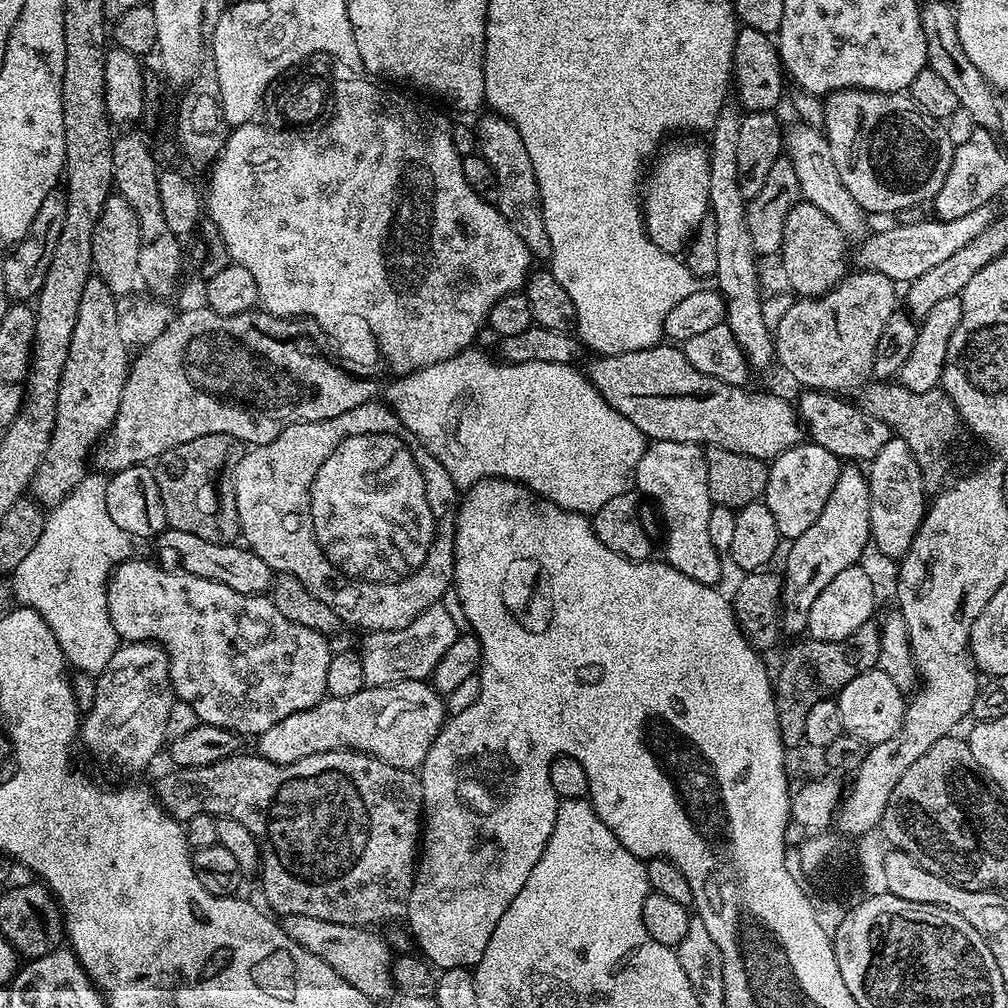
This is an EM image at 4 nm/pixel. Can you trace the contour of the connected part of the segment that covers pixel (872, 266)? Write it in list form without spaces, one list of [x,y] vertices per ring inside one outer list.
[[[978,207],[963,218],[938,220],[929,218],[926,222],[914,222],[888,228],[866,239],[856,254],[856,266],[863,271],[886,274],[896,284],[908,284],[941,262],[950,262],[968,244],[983,237],[985,230],[996,218],[993,207]]]

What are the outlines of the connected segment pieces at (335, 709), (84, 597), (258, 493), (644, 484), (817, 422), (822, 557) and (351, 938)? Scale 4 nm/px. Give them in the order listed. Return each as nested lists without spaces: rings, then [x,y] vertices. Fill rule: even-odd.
[[[423,680],[398,681],[385,688],[365,687],[350,698],[328,696],[282,722],[255,741],[255,751],[275,764],[298,762],[310,754],[351,750],[377,756],[390,766],[419,770],[446,719],[446,700]]]
[[[85,474],[72,493],[47,513],[42,538],[38,538],[34,550],[30,550],[11,573],[10,592],[17,605],[33,608],[48,623],[54,638],[58,638],[65,661],[75,671],[77,668],[80,672],[100,674],[107,669],[118,647],[118,637],[108,613],[108,579],[123,560],[133,555],[134,540],[118,530],[114,518],[110,518],[110,510],[106,510],[107,479],[99,480],[92,475]]]
[[[379,399],[366,402],[362,406],[354,406],[354,410],[346,410],[346,414],[338,414],[338,418],[330,418],[322,422],[291,424],[286,426],[286,430],[282,430],[282,434],[278,434],[278,438],[274,438],[269,444],[257,444],[249,447],[241,455],[236,467],[236,501],[238,502],[238,518],[240,519],[240,536],[247,548],[254,554],[258,554],[258,558],[262,558],[262,562],[266,562],[266,566],[270,566],[273,573],[285,572],[286,574],[294,574],[294,578],[298,578],[298,582],[302,582],[302,586],[306,586],[306,590],[310,590],[310,594],[314,594],[314,598],[322,598],[322,602],[326,602],[326,606],[330,606],[330,610],[340,608],[340,613],[344,612],[344,615],[341,616],[341,621],[345,625],[352,628],[364,628],[363,630],[368,632],[398,630],[399,628],[410,626],[418,618],[416,612],[422,614],[420,608],[426,611],[424,604],[427,604],[428,607],[431,606],[428,600],[431,600],[433,604],[436,603],[432,596],[435,596],[438,602],[440,602],[445,599],[447,592],[449,595],[450,589],[454,584],[452,575],[454,574],[456,558],[448,558],[450,552],[446,550],[446,552],[442,552],[446,556],[446,560],[436,560],[436,558],[428,560],[428,568],[424,568],[424,572],[420,572],[420,576],[416,576],[416,580],[408,580],[408,584],[396,584],[396,588],[360,588],[360,604],[356,604],[356,616],[352,616],[352,604],[348,604],[348,588],[344,588],[344,592],[336,592],[335,576],[328,576],[327,572],[324,572],[324,576],[312,576],[312,568],[316,568],[316,564],[324,564],[324,560],[320,560],[320,552],[316,552],[316,544],[312,544],[312,524],[308,524],[308,480],[312,480],[312,472],[316,472],[316,464],[320,464],[320,460],[324,460],[324,456],[328,456],[328,448],[332,448],[332,444],[336,444],[336,440],[340,440],[340,436],[348,436],[346,430],[348,430],[348,433],[354,433],[354,430],[346,428],[346,415],[348,416],[348,424],[356,422],[357,433],[367,430],[366,426],[368,424],[394,424],[394,432],[389,432],[386,436],[372,435],[370,436],[370,442],[362,444],[362,448],[358,448],[360,444],[354,446],[354,442],[352,442],[350,444],[352,446],[352,460],[348,460],[344,454],[333,456],[332,460],[324,466],[324,470],[320,472],[320,476],[317,476],[316,492],[313,493],[313,504],[315,505],[316,529],[319,529],[320,540],[323,540],[324,544],[327,545],[328,552],[331,552],[333,560],[337,560],[339,564],[348,567],[348,572],[360,572],[360,576],[396,576],[396,572],[404,572],[404,568],[412,568],[412,564],[420,564],[420,560],[424,560],[424,548],[434,542],[437,523],[432,515],[430,502],[426,498],[426,486],[422,482],[422,474],[420,473],[421,465],[418,463],[418,460],[412,457],[411,450],[404,445],[405,437],[397,434],[401,431],[400,420],[393,414],[387,403],[381,402]]]
[[[658,440],[645,447],[634,473],[634,484],[641,493],[660,503],[664,524],[668,527],[666,562],[674,570],[694,578],[699,584],[719,585],[721,553],[710,542],[710,486],[706,478],[705,449],[698,444]]]
[[[815,390],[801,391],[798,415],[800,423],[806,429],[809,441],[826,450],[830,454],[839,456],[844,462],[871,462],[886,446],[886,442],[893,439],[894,433],[886,422],[874,418],[874,414],[864,411],[863,407],[847,404],[847,399],[831,392],[817,392]]]
[[[856,466],[841,467],[838,482],[822,506],[822,514],[797,540],[787,545],[788,557],[784,560],[782,587],[780,590],[780,626],[785,633],[803,633],[808,626],[810,606],[818,594],[830,586],[830,582],[842,570],[859,565],[864,547],[869,547],[872,527],[870,526],[870,486],[865,473]]]
[[[305,915],[285,916],[282,920],[284,933],[298,946],[310,950],[330,970],[334,970],[354,990],[362,990],[366,998],[377,1002],[387,1001],[394,992],[394,952],[387,939],[379,936],[379,931],[368,926],[357,926],[354,924],[339,924],[338,922],[322,922],[322,918],[306,918]]]

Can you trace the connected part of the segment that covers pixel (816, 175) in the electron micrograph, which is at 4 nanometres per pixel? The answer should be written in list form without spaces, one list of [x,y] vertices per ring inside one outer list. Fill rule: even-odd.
[[[801,122],[794,124],[793,128],[786,132],[786,154],[794,166],[794,174],[798,174],[801,197],[818,206],[818,210],[822,210],[846,234],[862,231],[866,213],[858,206],[858,202],[854,202],[854,198],[850,198],[850,190],[842,186],[842,178],[838,178],[834,158],[830,158],[827,136]]]

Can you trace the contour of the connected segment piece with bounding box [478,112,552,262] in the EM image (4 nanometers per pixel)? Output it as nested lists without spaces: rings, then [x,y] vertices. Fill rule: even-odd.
[[[493,112],[487,115],[478,123],[478,152],[486,158],[486,162],[490,162],[490,170],[494,170],[494,178],[498,178],[498,198],[494,203],[508,219],[510,226],[518,230],[533,257],[537,261],[551,261],[552,247],[544,229],[538,178],[534,178],[534,166],[530,163],[530,154],[526,154],[526,142],[522,142],[522,136],[506,117]]]

